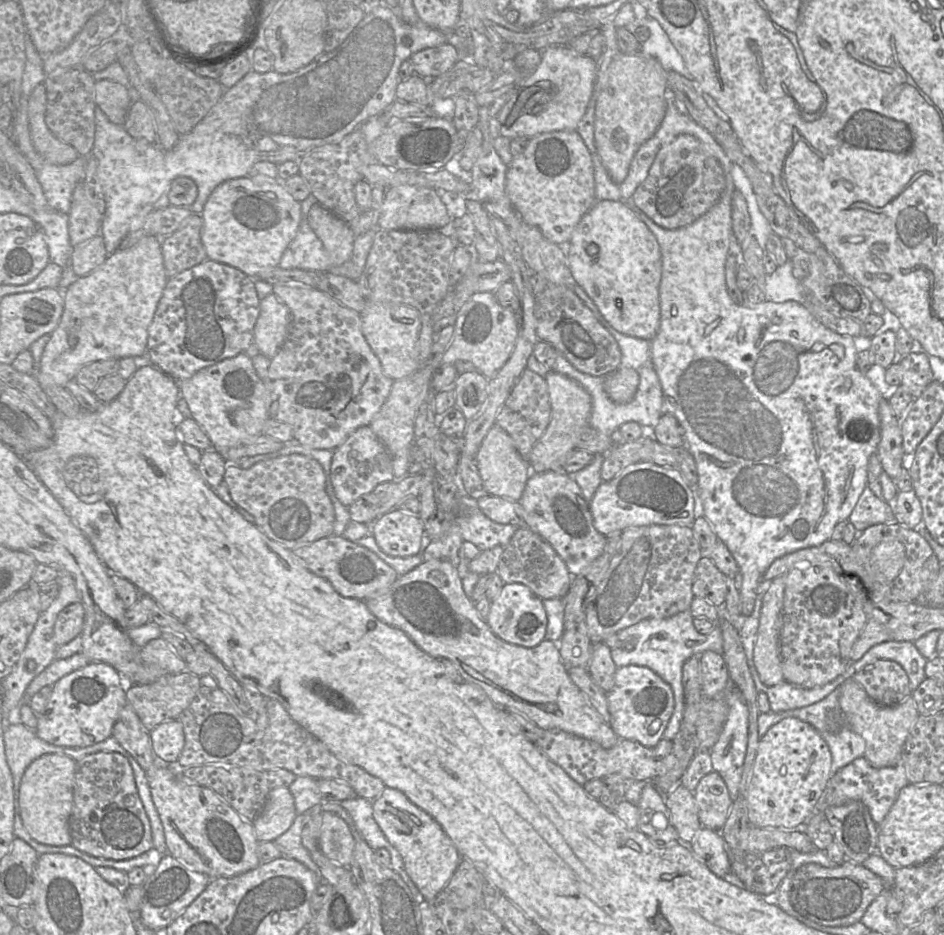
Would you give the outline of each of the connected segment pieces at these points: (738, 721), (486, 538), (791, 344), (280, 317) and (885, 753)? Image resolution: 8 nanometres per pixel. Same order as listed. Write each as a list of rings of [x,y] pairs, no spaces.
[[[737,687],[728,689],[729,712],[717,742],[710,750],[712,769],[723,778],[732,801],[737,797],[747,750],[749,711]]]
[[[468,495],[455,498],[452,511],[462,539],[473,543],[481,552],[495,546],[505,547],[519,528],[513,524],[500,524],[489,519],[478,507],[478,501]]]
[[[599,92],[592,93],[587,110],[576,129],[592,157],[596,200],[631,200],[637,187],[646,179],[649,169],[659,150],[682,134],[689,134],[697,138],[719,161],[724,171],[725,190],[720,200],[708,212],[699,217],[693,223],[681,228],[663,228],[641,212],[641,217],[639,218],[647,225],[657,239],[662,255],[660,325],[656,336],[651,341],[622,334],[613,328],[604,317],[601,317],[600,314],[596,314],[599,322],[610,332],[619,345],[621,351],[621,362],[618,369],[632,368],[639,374],[640,381],[633,400],[625,404],[615,403],[609,398],[604,388],[607,376],[592,376],[580,372],[560,353],[556,356],[553,371],[579,382],[589,393],[592,399],[592,411],[589,425],[607,437],[610,437],[611,434],[616,429],[619,429],[624,423],[630,421],[637,422],[641,426],[650,426],[654,428],[664,413],[670,413],[678,420],[685,432],[685,446],[691,452],[697,468],[698,481],[696,494],[698,510],[710,523],[717,538],[727,546],[728,550],[734,557],[739,567],[739,590],[741,591],[742,596],[744,597],[745,594],[752,592],[757,596],[759,593],[765,593],[767,584],[770,582],[764,582],[763,575],[777,558],[797,550],[820,546],[831,539],[832,533],[837,524],[848,522],[849,516],[855,508],[861,494],[868,486],[867,475],[869,458],[872,453],[877,452],[877,445],[880,438],[879,403],[881,395],[870,380],[857,368],[854,337],[850,335],[840,335],[826,328],[802,304],[794,301],[781,303],[764,301],[760,304],[750,304],[749,306],[743,307],[736,305],[729,297],[726,290],[724,267],[727,257],[731,254],[731,200],[735,188],[746,200],[751,220],[751,232],[758,240],[764,251],[766,250],[767,238],[771,233],[773,233],[773,231],[758,207],[752,185],[743,169],[738,164],[731,161],[714,137],[705,128],[697,124],[688,114],[681,112],[676,106],[675,101],[669,102],[663,121],[656,133],[639,147],[632,159],[626,179],[622,183],[617,184],[611,180],[608,171],[604,167],[598,155],[594,141],[594,117],[598,95]]]
[[[274,293],[262,299],[253,340],[260,353],[272,359],[285,342],[290,323],[289,308]]]
[[[853,678],[840,686],[839,710],[845,724],[864,739],[864,757],[875,768],[895,766],[901,761],[908,734],[919,717],[911,696],[898,705],[883,706],[873,701]]]

